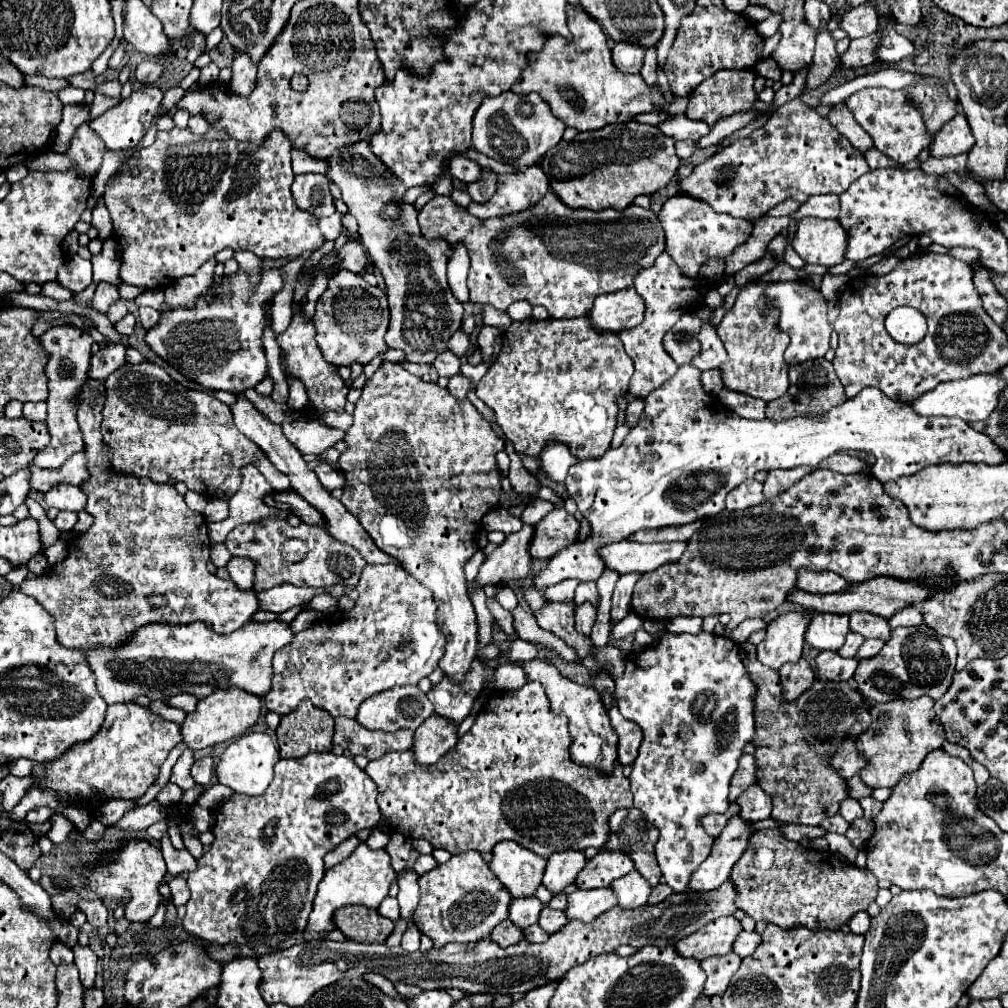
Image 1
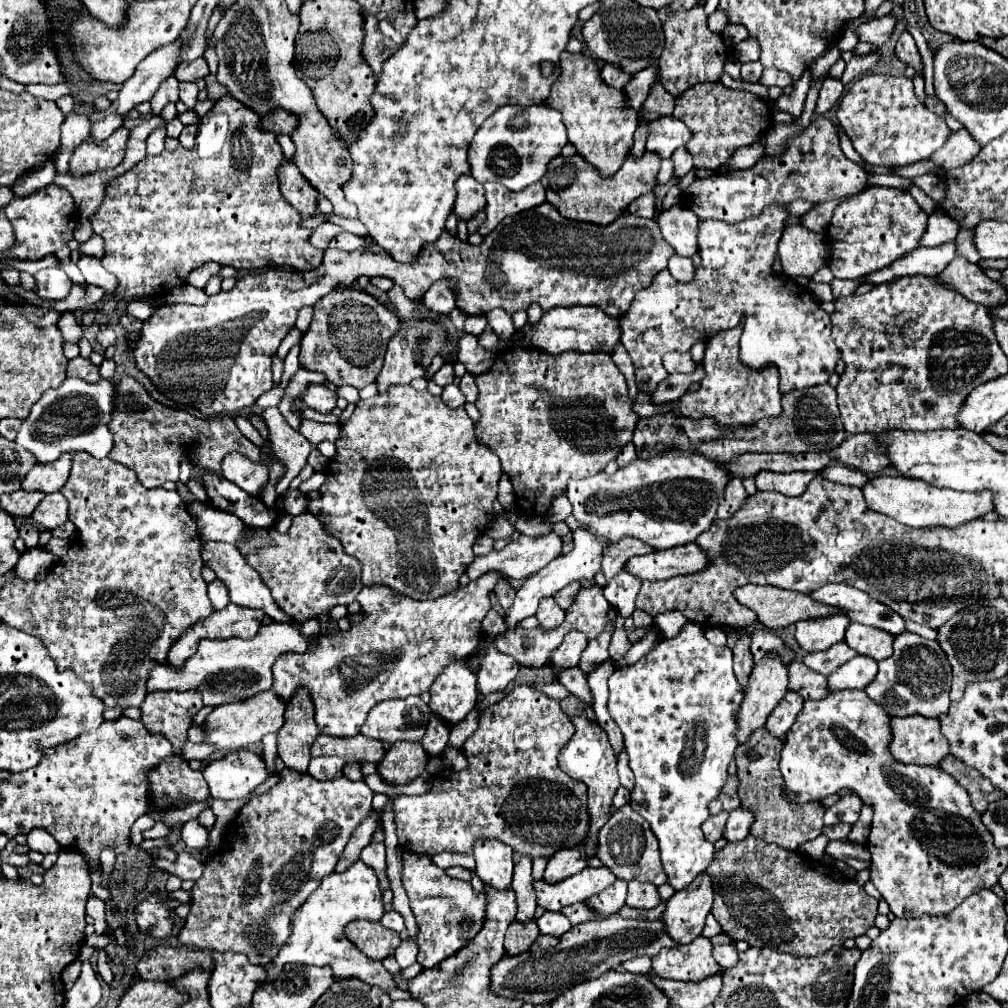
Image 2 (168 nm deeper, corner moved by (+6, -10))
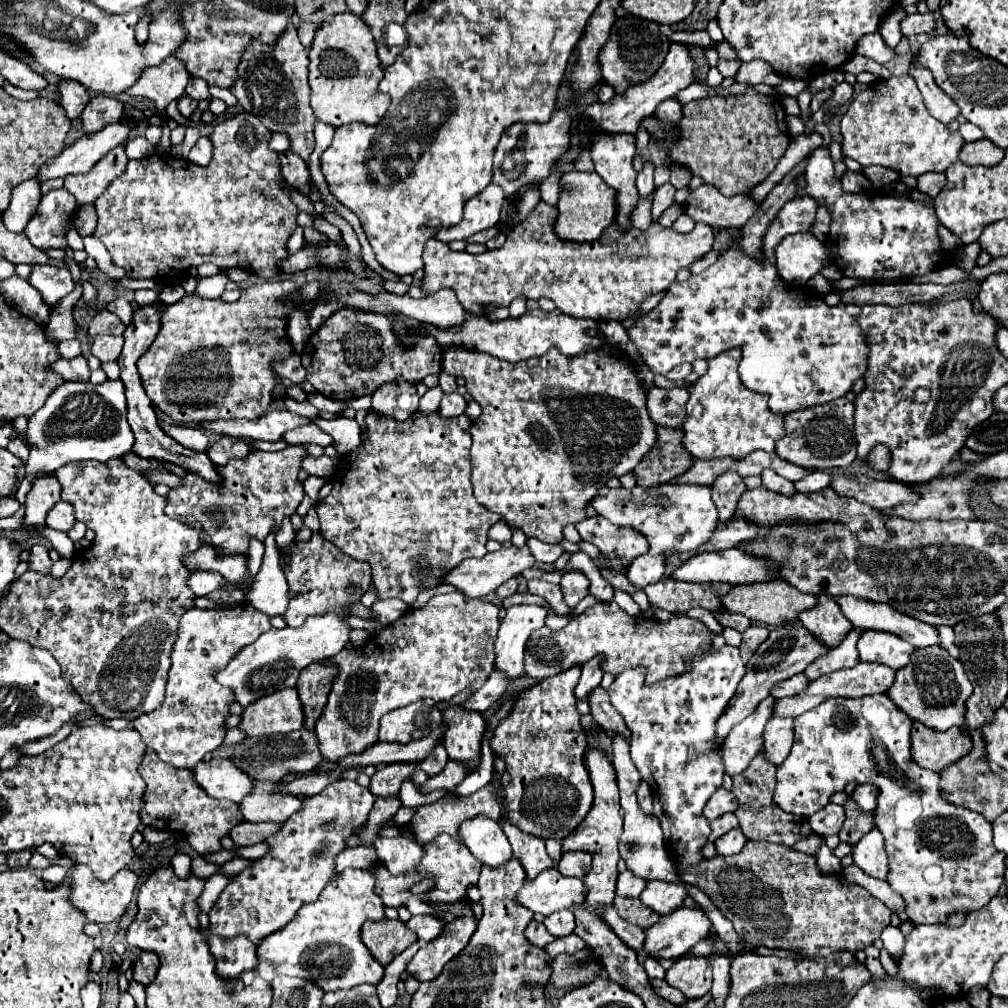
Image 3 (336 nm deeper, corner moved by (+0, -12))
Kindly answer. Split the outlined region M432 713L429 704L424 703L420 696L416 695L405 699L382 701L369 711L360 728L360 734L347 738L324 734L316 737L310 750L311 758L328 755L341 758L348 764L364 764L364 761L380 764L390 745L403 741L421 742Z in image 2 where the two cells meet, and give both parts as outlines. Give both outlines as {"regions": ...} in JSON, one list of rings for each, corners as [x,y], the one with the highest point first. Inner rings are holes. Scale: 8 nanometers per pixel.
{"regions":[[[[416,695],[405,699],[382,701],[369,711],[367,719],[360,728],[360,734],[371,739],[378,739],[388,747],[396,742],[421,742],[432,713],[429,704],[424,703],[420,696]]],[[[321,734],[312,744],[311,758],[323,755],[335,756],[347,761],[364,764],[364,761],[380,764],[387,753],[387,744],[378,739],[364,737],[362,734],[353,737],[337,737]]]]}

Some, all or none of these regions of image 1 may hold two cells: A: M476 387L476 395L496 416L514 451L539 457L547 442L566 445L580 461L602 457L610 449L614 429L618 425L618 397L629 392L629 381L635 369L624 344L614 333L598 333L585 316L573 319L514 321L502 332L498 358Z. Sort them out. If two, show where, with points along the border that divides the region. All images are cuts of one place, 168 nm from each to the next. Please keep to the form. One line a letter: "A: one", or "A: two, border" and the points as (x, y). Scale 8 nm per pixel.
A: one

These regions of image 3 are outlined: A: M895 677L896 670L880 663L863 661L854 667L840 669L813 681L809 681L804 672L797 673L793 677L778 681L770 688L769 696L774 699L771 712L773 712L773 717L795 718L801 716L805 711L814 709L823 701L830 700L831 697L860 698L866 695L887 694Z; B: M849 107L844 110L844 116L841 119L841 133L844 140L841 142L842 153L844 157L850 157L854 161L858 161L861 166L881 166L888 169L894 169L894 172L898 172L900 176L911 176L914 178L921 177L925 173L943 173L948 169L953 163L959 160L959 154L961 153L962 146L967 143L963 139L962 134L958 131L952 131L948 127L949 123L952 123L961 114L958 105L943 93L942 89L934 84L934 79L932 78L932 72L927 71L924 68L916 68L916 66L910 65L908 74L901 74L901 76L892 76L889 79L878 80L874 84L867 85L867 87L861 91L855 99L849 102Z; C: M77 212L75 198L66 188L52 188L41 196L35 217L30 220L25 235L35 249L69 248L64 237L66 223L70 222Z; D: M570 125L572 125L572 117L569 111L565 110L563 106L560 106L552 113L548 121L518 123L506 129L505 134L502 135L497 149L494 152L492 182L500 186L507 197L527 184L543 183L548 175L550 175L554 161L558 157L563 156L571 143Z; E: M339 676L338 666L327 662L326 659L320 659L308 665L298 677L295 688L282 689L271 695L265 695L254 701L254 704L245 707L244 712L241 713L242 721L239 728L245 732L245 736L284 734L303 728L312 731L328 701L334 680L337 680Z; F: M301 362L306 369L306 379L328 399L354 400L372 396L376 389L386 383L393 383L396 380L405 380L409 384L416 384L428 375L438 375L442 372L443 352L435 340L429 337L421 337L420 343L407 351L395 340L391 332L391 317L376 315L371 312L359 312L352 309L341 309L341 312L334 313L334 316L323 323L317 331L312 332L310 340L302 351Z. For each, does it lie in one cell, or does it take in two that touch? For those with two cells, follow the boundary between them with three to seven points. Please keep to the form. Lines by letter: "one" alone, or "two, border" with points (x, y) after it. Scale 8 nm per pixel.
A: two, border (809, 681), (797, 694), (778, 697), (774, 700)
B: two, border (908, 74), (914, 78), (925, 108), (935, 118), (947, 125)
C: one
D: one
E: two, border (295, 687), (303, 710), (304, 727)
F: one

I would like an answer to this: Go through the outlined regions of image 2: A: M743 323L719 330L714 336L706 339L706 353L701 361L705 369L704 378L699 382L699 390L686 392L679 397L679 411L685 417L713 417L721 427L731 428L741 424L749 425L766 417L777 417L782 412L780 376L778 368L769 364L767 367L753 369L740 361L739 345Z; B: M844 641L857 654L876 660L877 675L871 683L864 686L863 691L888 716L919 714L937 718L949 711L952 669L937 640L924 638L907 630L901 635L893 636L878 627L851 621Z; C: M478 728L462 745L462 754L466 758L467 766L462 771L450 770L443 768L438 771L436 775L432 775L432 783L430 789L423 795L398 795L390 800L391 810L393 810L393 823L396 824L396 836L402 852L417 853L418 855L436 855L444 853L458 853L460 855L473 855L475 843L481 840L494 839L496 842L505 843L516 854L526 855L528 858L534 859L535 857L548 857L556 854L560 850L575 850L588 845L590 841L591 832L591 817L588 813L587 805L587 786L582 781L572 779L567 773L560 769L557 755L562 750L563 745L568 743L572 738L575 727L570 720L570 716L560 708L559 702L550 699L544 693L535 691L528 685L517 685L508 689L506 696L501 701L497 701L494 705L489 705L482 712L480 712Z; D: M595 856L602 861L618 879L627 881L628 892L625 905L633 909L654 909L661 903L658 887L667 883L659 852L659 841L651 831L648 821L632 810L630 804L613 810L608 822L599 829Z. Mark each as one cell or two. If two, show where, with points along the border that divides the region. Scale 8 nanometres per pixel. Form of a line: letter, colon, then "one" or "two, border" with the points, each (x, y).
A: one
B: two, border (895, 636), (892, 641), (891, 653), (877, 662)
C: one
D: two, border (627, 882), (635, 879), (642, 882), (651, 882), (657, 887)

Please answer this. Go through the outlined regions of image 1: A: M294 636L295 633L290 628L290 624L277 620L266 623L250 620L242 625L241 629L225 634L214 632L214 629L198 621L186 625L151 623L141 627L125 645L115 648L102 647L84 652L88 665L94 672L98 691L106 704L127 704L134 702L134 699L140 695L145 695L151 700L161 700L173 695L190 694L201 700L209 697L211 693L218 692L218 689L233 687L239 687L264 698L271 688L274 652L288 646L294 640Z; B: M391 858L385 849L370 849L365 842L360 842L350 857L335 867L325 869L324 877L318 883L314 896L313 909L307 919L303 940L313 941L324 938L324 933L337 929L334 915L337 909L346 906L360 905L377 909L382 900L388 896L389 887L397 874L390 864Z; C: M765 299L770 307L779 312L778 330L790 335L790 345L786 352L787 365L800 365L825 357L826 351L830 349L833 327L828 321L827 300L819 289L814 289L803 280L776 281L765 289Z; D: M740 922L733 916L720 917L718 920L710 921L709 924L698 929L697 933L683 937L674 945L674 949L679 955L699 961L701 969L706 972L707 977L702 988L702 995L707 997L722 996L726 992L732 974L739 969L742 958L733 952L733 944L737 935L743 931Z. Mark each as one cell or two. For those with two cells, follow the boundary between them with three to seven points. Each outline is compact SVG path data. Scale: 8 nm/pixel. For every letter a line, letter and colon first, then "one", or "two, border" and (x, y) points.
A: one
B: one
C: one
D: two, border (732, 952), (707, 956), (699, 961)

